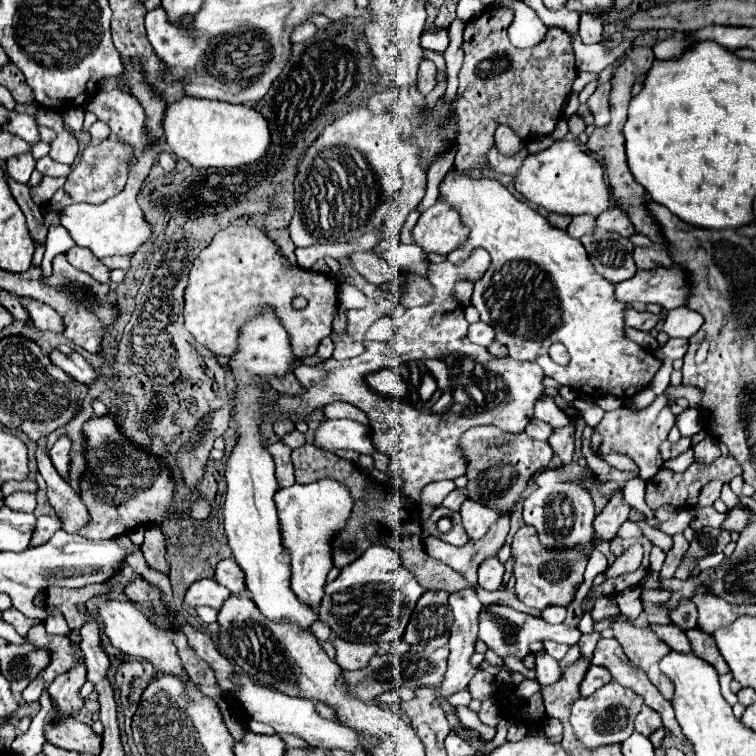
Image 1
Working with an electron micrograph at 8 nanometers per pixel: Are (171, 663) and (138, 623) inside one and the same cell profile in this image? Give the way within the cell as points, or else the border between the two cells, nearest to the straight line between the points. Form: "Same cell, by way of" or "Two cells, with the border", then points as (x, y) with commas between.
Same cell, by way of (156, 642)

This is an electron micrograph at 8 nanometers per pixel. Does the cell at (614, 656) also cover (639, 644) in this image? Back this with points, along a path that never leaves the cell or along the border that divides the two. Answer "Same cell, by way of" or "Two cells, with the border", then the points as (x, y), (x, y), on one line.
Two cells, with the border (614, 639), (622, 646), (626, 657), (636, 667), (643, 669), (648, 679), (660, 690), (660, 693), (667, 700), (671, 700)

